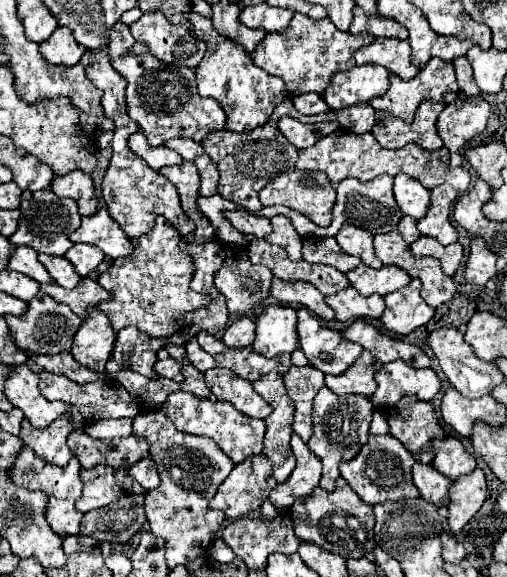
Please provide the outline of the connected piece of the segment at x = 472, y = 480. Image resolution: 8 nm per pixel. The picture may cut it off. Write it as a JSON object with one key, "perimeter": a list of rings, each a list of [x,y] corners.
{"perimeter":[[[477,467],[465,477],[459,477],[453,481],[451,491],[449,491],[449,529],[451,533],[459,533],[465,523],[481,509],[483,501],[487,497],[487,485],[485,485],[485,475]]]}

